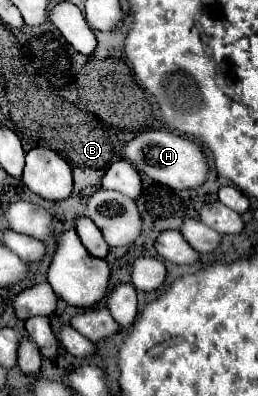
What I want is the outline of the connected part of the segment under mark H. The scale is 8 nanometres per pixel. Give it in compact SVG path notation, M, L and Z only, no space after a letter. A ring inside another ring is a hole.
M165 130L141 132L131 142L125 144L125 156L141 174L147 174L159 184L165 184L175 190L199 188L207 180L207 174L209 174L209 162L201 146L189 136L181 136L181 134L173 134Z

